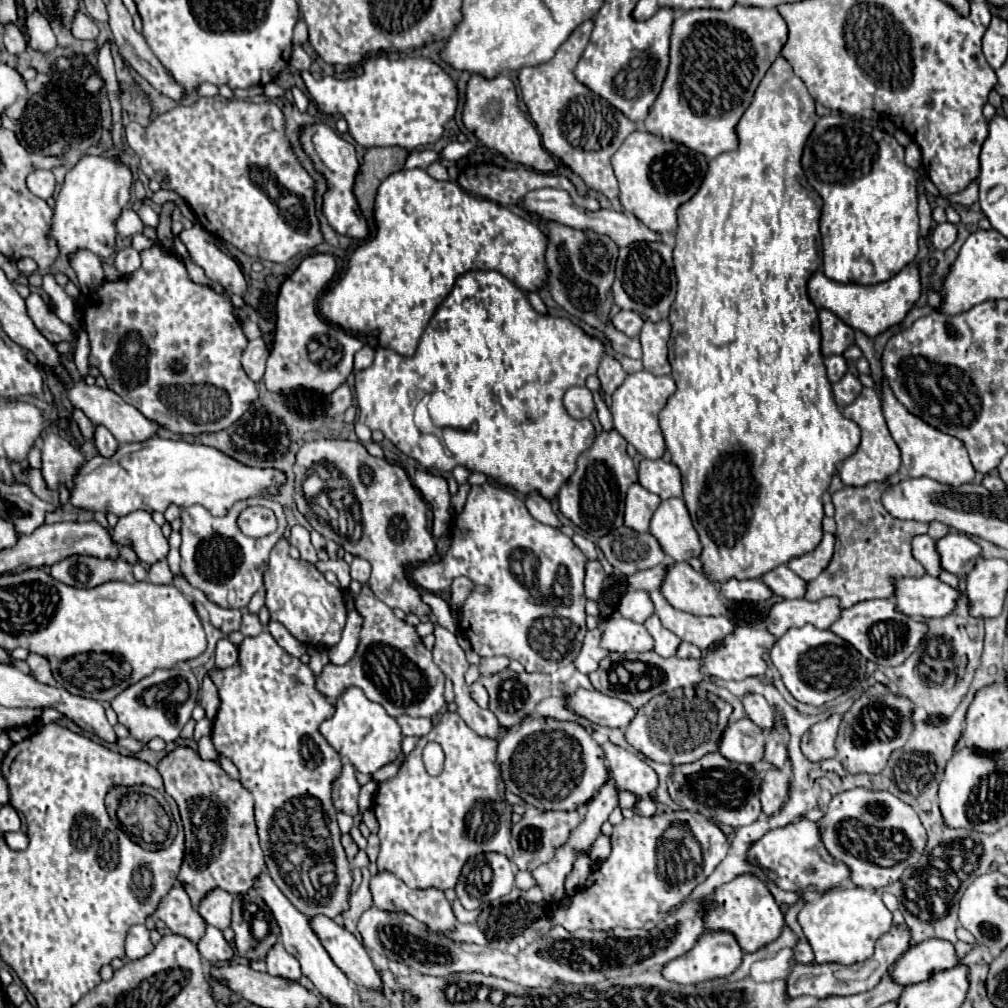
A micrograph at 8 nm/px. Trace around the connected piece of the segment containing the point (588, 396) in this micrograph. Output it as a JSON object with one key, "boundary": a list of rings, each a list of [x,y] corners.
{"boundary":[[[586,386],[570,388],[564,394],[564,406],[574,418],[588,418],[594,412],[594,398]]]}

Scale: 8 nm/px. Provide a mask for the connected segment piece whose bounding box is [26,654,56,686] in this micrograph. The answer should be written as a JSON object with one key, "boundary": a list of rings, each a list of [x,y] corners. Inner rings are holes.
{"boundary":[[[30,654],[26,662],[28,662],[30,670],[32,670],[32,676],[36,676],[40,682],[50,684],[50,686],[56,684],[56,680],[54,680],[54,676],[52,676],[52,670],[50,670],[48,658],[44,658],[44,656],[40,656],[40,654]]]}

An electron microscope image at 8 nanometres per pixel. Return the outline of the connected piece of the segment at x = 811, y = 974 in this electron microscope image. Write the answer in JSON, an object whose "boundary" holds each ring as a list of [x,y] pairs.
{"boundary":[[[894,924],[884,936],[878,938],[876,952],[866,962],[858,962],[852,966],[844,966],[844,964],[810,964],[810,966],[806,966],[806,964],[796,962],[792,968],[792,974],[786,982],[788,996],[790,998],[798,998],[798,996],[828,998],[828,996],[848,996],[848,994],[866,992],[866,990],[874,988],[874,984],[878,984],[878,980],[882,980],[882,976],[886,976],[886,972],[890,970],[894,960],[908,948],[910,948],[910,928],[906,924],[900,924],[900,926]]]}

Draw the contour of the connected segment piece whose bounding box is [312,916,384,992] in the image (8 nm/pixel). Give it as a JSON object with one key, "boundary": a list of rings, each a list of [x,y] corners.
{"boundary":[[[326,916],[312,918],[312,928],[330,954],[332,962],[348,976],[354,986],[378,992],[384,990],[380,974],[376,972],[366,948],[356,940],[354,934]]]}

